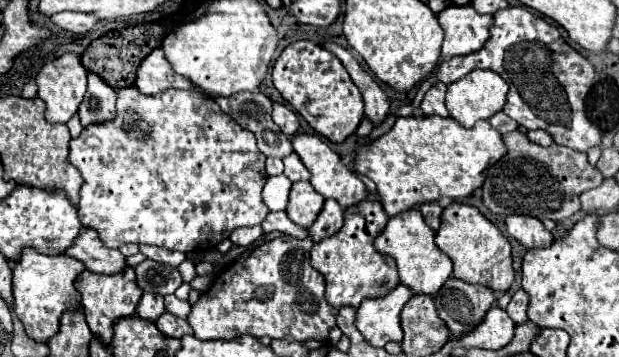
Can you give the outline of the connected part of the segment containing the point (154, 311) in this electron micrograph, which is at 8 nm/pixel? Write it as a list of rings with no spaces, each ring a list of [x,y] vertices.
[[[144,293],[138,307],[136,307],[136,313],[148,321],[156,321],[164,313],[164,297]]]

